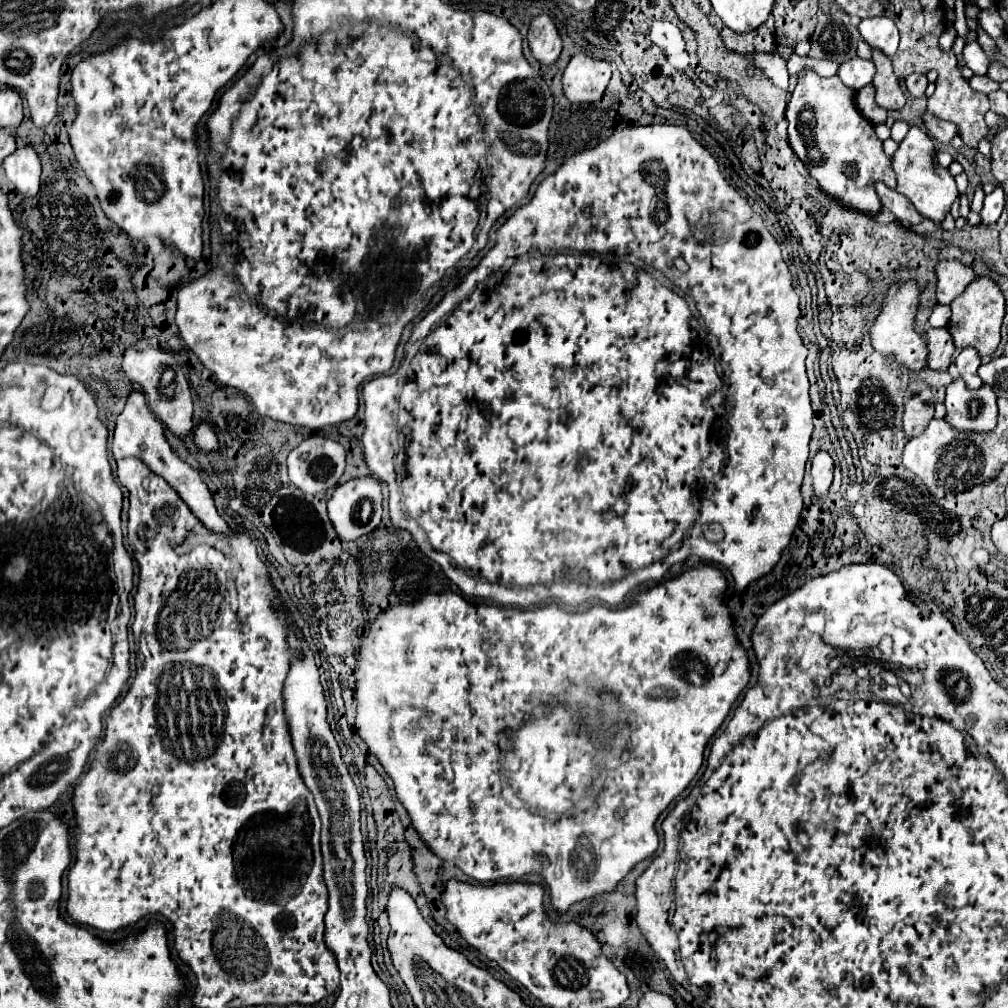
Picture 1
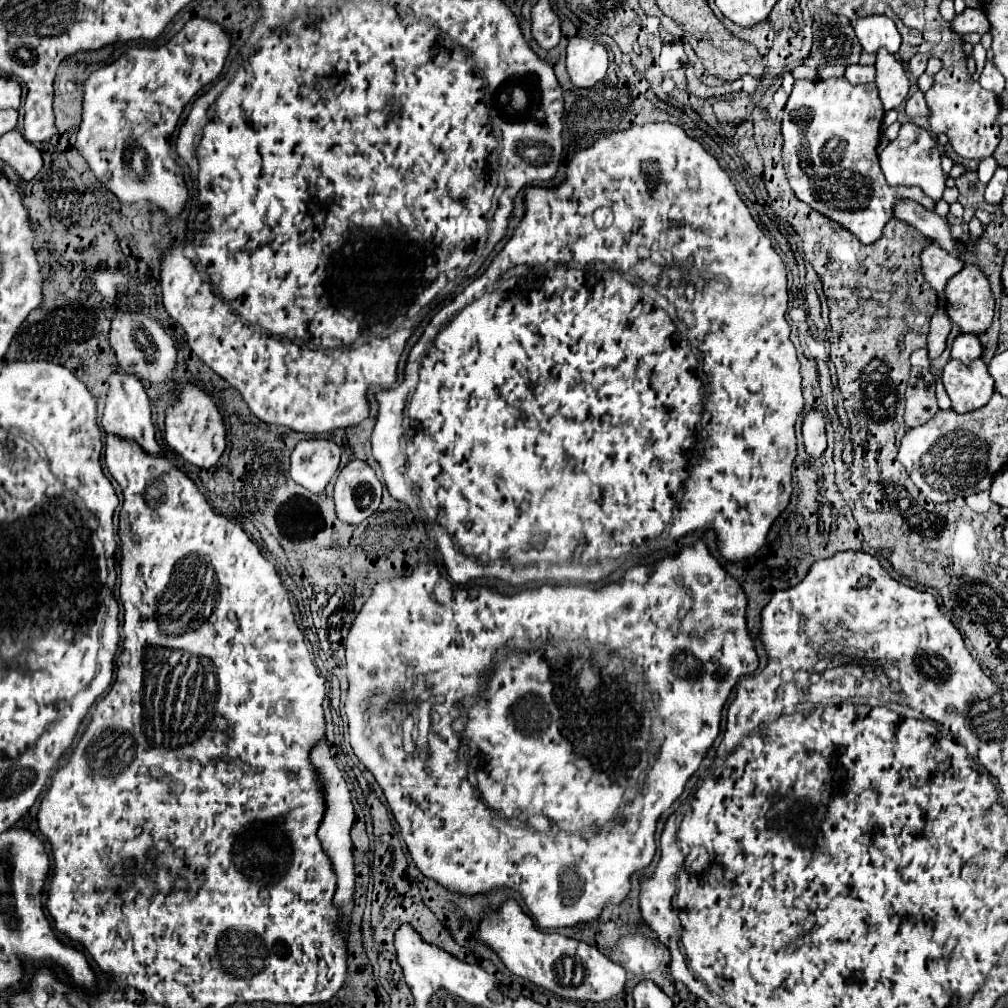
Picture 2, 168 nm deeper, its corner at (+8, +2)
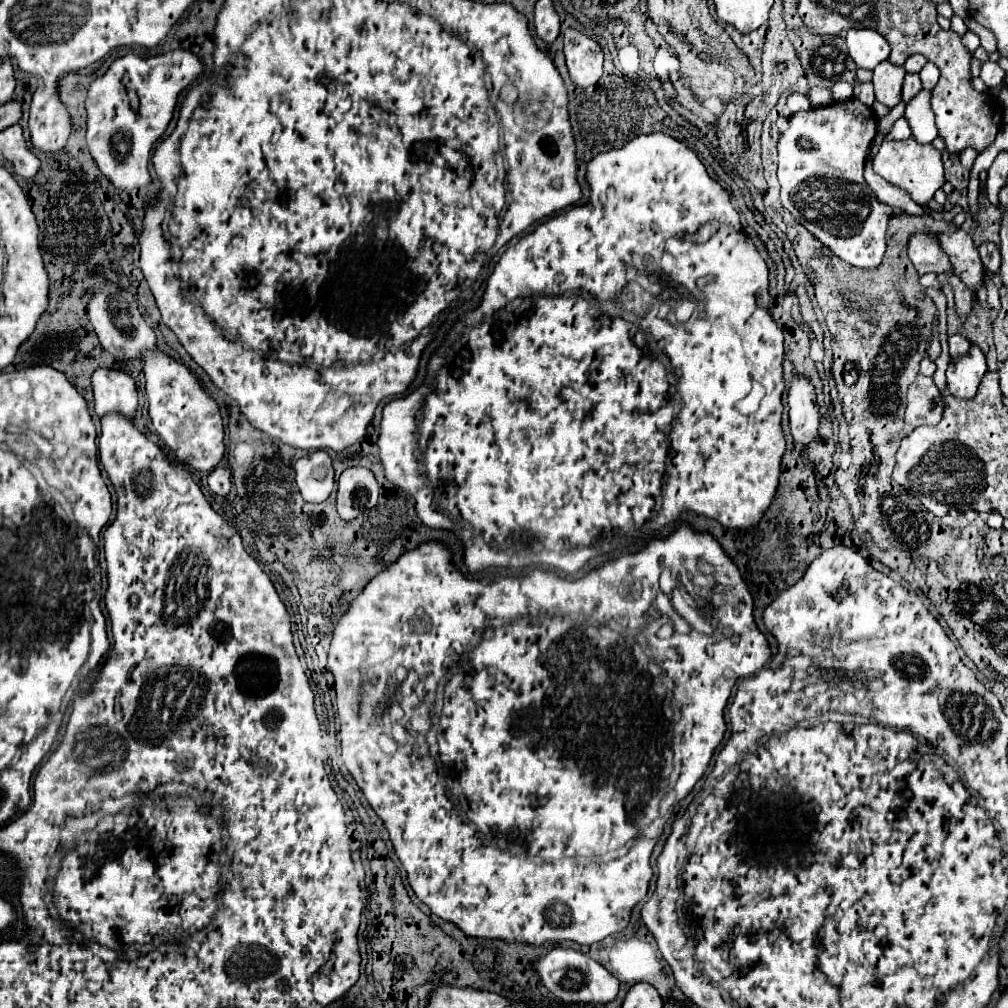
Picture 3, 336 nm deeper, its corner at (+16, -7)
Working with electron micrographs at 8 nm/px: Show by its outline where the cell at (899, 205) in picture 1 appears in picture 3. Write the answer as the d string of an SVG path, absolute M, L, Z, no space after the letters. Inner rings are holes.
M956 230L952 234L938 234L940 248L948 254L954 274L970 286L970 290L978 290L984 280L984 266L976 252L972 238L964 230Z

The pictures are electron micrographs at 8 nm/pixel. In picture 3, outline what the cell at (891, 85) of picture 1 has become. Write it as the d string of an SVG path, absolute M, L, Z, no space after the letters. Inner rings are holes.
M890 60L880 62L874 68L874 78L872 78L876 100L888 108L894 108L896 104L900 104L904 76L906 76L906 70L902 66L894 66Z

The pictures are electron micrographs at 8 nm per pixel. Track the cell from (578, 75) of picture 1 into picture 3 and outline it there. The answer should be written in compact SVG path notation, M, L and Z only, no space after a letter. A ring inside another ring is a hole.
M578 30L564 32L564 56L570 80L578 88L594 86L602 76L602 48Z

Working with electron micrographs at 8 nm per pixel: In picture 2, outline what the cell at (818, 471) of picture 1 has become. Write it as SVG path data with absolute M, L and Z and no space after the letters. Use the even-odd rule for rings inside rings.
M806 409L802 415L802 437L804 447L810 457L820 457L826 449L826 429L824 417L818 409Z

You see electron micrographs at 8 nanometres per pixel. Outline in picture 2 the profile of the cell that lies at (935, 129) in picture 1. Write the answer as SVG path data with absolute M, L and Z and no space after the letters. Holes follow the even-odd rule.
M916 91L908 103L906 103L906 115L910 119L914 117L928 117L928 107L926 107L926 101L924 101L924 93L922 91Z

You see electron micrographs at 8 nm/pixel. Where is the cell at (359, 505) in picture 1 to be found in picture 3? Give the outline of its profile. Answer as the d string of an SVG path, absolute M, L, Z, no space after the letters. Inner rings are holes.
M360 466L344 470L338 478L336 490L336 510L340 518L350 522L374 508L378 502L378 492L380 486L370 470Z

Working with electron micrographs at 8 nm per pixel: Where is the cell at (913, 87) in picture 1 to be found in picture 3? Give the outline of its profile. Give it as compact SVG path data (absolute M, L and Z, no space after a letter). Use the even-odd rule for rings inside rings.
M914 54L914 56L910 56L910 58L906 60L904 70L906 70L906 72L916 74L916 72L920 72L920 70L922 70L922 66L924 66L926 62L928 62L928 60L926 60L922 54Z

